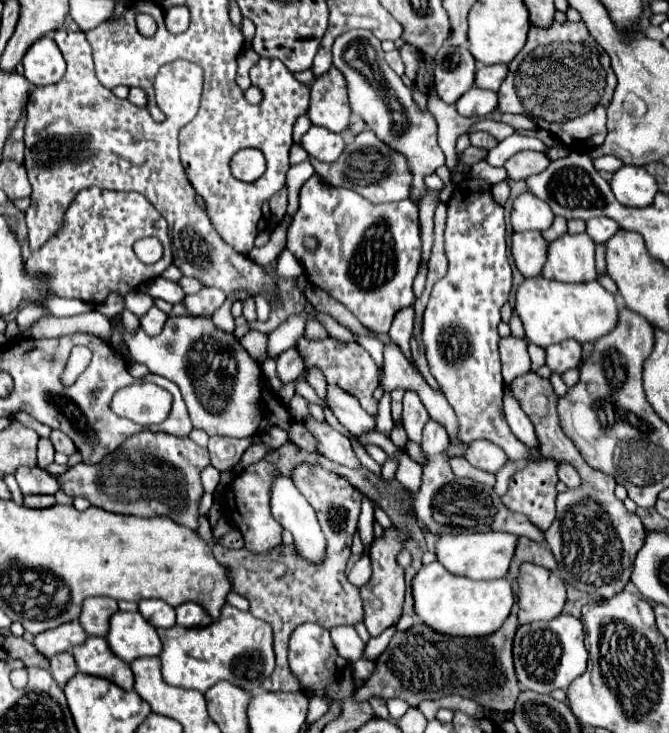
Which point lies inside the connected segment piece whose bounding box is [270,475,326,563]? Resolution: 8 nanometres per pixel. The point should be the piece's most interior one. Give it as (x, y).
(288, 505)

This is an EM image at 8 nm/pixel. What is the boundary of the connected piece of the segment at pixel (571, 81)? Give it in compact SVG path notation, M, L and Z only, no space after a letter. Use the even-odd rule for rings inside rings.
M554 23L550 29L530 27L524 49L510 63L510 73L498 91L502 113L528 113L540 129L550 131L568 149L590 153L606 139L606 109L616 89L610 57L594 43L586 25Z

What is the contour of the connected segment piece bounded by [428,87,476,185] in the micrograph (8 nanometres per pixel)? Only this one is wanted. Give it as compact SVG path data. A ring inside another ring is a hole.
M430 87L428 91L428 113L436 119L438 123L438 145L446 155L446 167L452 173L452 183L458 185L460 181L464 181L464 175L456 171L458 167L458 157L456 157L456 139L460 135L464 135L474 123L476 119L472 117L462 117L454 105L444 103L438 95L436 89Z

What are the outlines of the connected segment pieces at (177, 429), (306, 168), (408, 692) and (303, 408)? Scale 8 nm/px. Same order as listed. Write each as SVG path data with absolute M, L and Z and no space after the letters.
M148 375L148 381L164 387L166 391L172 393L172 409L170 409L170 415L164 423L160 423L160 427L150 427L152 431L164 431L164 433L170 433L170 435L176 435L176 437L188 437L188 433L192 431L192 423L190 423L190 417L188 417L188 411L186 411L186 403L180 395L180 389L176 387L176 383L160 377L160 375Z
M302 161L296 165L290 165L288 175L286 175L286 189L288 189L288 215L294 217L294 213L298 211L298 195L300 195L300 187L304 185L304 181L308 177L314 175L314 169L310 165L310 161Z
M518 605L512 607L512 613L504 625L486 637L460 639L450 635L440 635L432 631L422 621L416 621L410 629L398 631L388 649L376 659L376 669L372 677L356 691L356 699L368 701L372 695L382 699L404 699L410 707L416 707L424 699L438 701L448 695L470 697L486 709L512 711L520 695L518 679L512 663L512 639L518 627Z
M294 395L290 399L290 403L288 403L288 411L290 411L292 417L300 419L302 415L308 415L308 401L304 397L300 397L300 395Z

